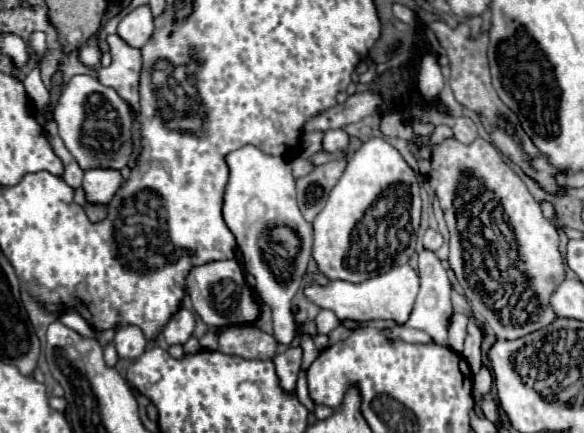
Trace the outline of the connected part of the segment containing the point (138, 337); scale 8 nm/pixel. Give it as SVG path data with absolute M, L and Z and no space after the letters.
M123 325L123 327L117 327L115 331L115 347L119 357L135 359L147 349L147 339L139 327Z

